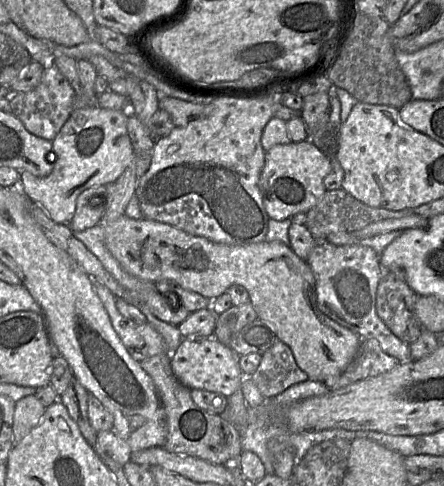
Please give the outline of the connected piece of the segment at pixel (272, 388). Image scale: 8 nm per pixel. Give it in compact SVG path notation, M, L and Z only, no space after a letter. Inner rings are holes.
M277 338L262 354L261 362L251 378L267 399L282 393L294 384L308 380L308 375L297 365L288 345Z

